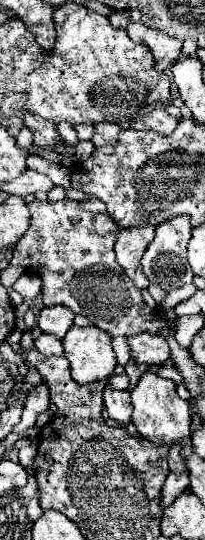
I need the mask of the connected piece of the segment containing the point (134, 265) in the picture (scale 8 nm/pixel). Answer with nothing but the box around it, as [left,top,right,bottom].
[115,227,155,289]

